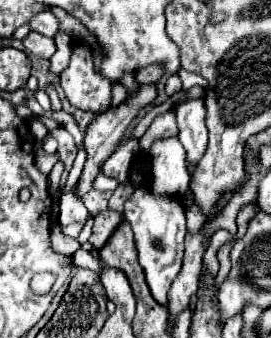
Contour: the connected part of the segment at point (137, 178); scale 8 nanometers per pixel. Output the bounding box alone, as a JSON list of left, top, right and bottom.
[123,159,187,309]

